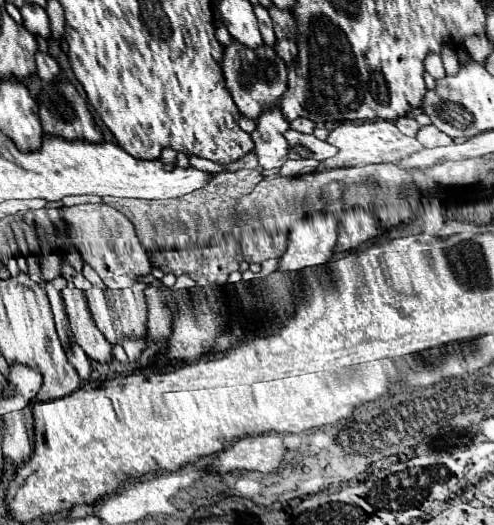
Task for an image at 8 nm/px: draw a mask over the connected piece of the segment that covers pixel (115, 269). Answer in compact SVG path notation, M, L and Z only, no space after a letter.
M83 204L83 206L71 206L71 208L59 208L61 218L67 222L69 228L69 240L75 244L83 260L99 274L99 278L105 282L107 288L127 288L135 284L135 278L141 274L151 272L151 262L145 250L141 250L141 242L135 236L133 224L115 208L107 204Z

